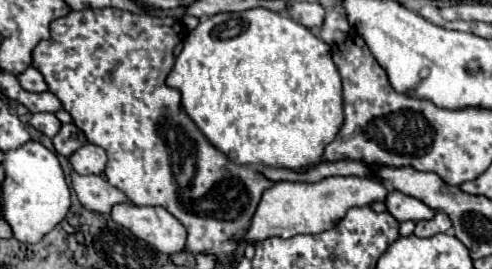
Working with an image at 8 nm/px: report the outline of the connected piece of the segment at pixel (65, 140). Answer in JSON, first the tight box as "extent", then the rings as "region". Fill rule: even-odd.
{"extent":[53,123,87,157],"region":[[[69,123],[69,125],[63,125],[61,131],[53,137],[53,145],[55,145],[55,151],[59,155],[65,155],[65,157],[71,157],[79,147],[83,147],[87,143],[85,135],[77,129],[77,125]]]}

